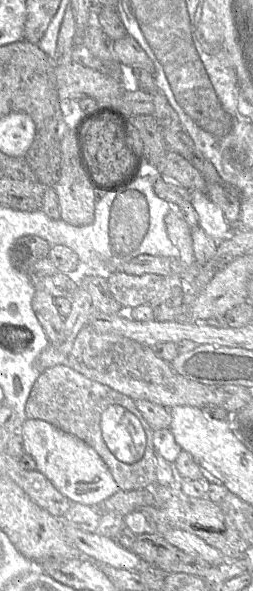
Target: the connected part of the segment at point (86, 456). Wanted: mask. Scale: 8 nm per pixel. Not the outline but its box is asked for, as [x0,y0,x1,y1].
[20,419,119,506]

